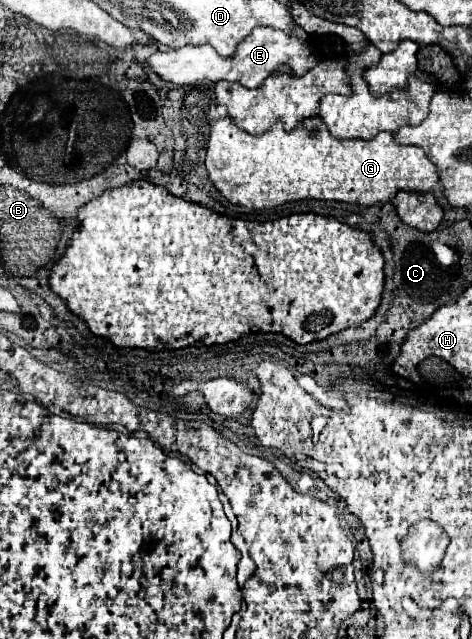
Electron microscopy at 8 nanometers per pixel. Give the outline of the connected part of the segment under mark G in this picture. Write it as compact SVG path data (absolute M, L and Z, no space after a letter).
M319 116L303 120L297 128L285 130L283 122L277 122L263 136L251 136L239 130L231 118L221 118L211 128L207 142L205 168L213 186L233 204L245 208L273 208L285 202L297 200L335 200L359 206L375 206L379 202L391 202L397 192L429 192L439 182L435 164L417 146L399 146L391 132L379 132L373 140L337 140L329 134Z

